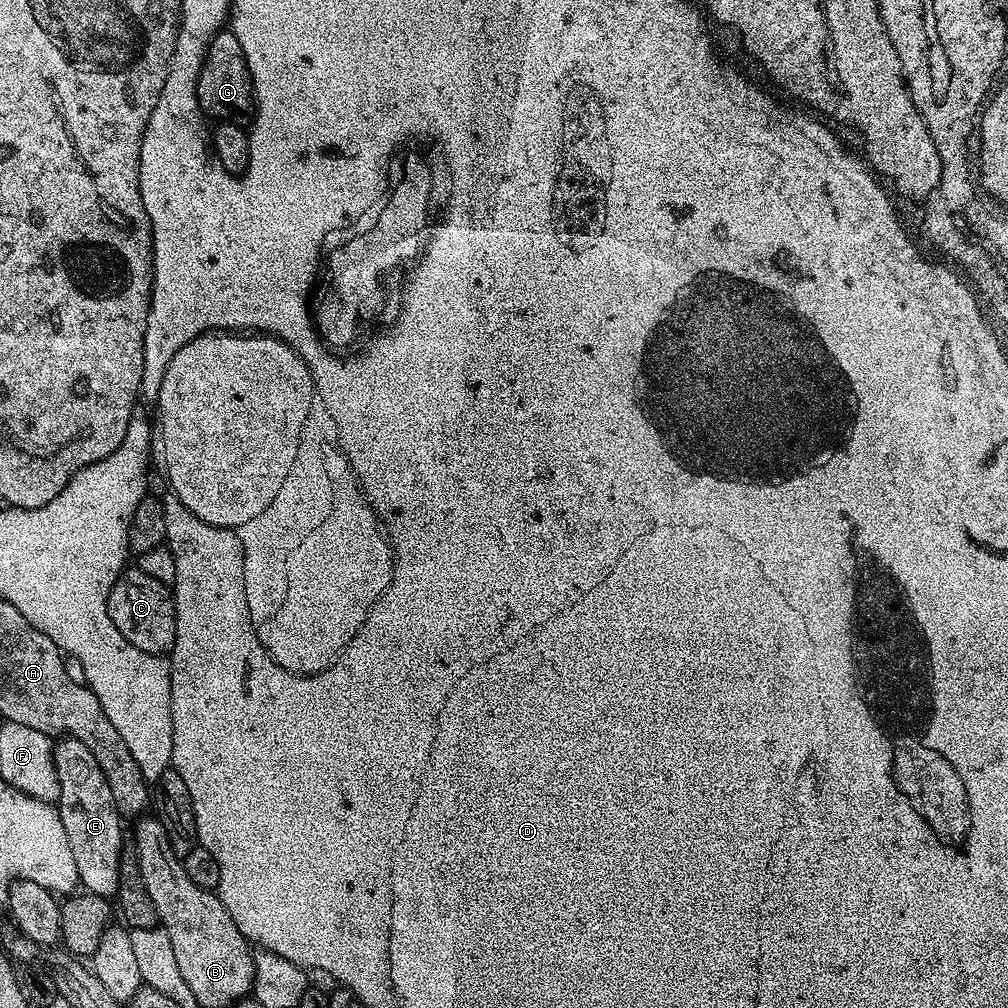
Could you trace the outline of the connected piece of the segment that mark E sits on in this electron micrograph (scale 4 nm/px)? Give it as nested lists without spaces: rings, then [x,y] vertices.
[[[78,738],[57,739],[52,753],[60,783],[60,817],[66,830],[66,842],[70,842],[70,854],[74,854],[74,866],[78,866],[80,884],[96,896],[115,897],[120,881],[120,843],[124,836],[120,833],[122,817],[114,803],[110,782],[106,782],[106,774],[102,774],[102,766],[98,766],[94,754],[90,754],[90,749],[78,742]]]

